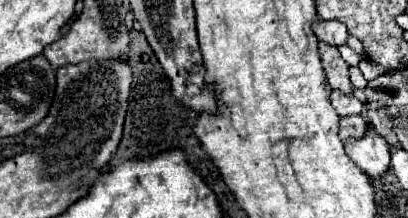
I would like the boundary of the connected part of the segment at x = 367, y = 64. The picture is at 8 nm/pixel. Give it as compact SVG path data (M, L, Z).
M362 58L360 64L358 64L358 68L362 70L362 74L364 74L366 80L374 80L376 76L388 73L388 68L384 68L384 66L380 66L380 64L368 60L368 58Z

